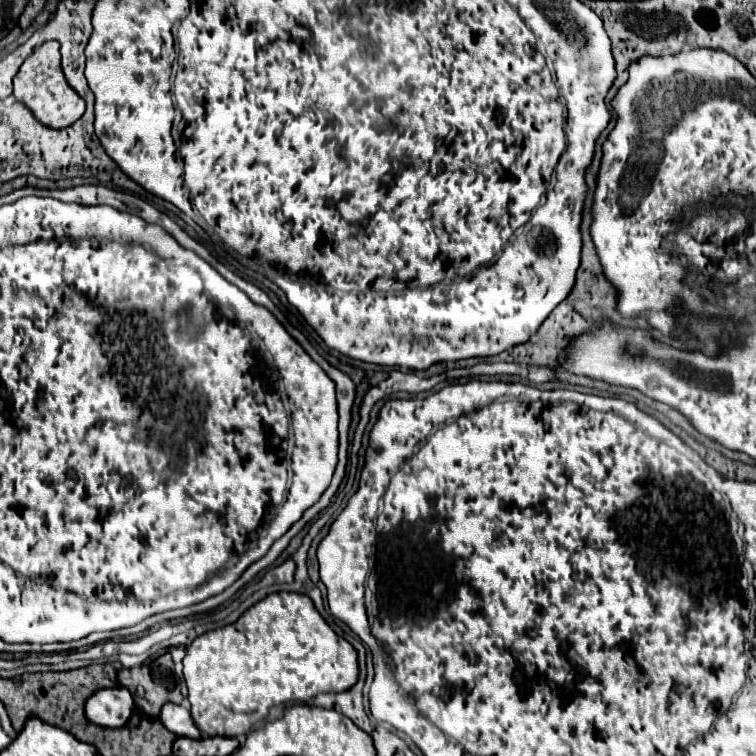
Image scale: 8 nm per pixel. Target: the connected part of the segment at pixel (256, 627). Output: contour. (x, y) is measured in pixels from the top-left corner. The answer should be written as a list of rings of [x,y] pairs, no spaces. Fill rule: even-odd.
[[[276,592],[266,596],[264,600],[260,600],[258,604],[254,604],[250,610],[246,610],[234,624],[228,624],[224,628],[206,632],[202,636],[198,636],[186,650],[184,656],[184,680],[188,686],[188,700],[192,704],[192,718],[196,722],[196,726],[202,730],[202,734],[206,736],[240,736],[246,734],[254,722],[262,720],[268,716],[268,710],[276,704],[286,704],[286,702],[308,702],[318,694],[324,692],[344,692],[348,688],[352,688],[358,680],[358,662],[356,662],[356,650],[344,640],[340,638],[328,624],[326,620],[318,614],[318,610],[314,608],[312,600],[304,594],[296,594],[296,592]]]

